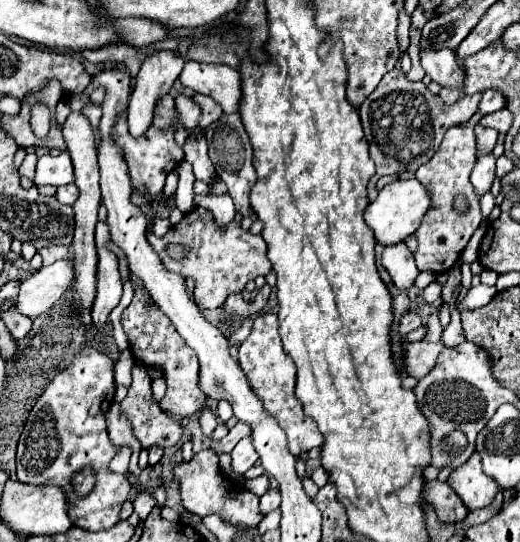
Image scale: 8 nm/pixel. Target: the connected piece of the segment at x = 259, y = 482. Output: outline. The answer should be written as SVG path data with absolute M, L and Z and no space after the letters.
M261 475L261 477L255 477L255 479L247 479L245 487L249 491L253 491L257 497L261 497L269 489L269 479L267 479L267 475Z

